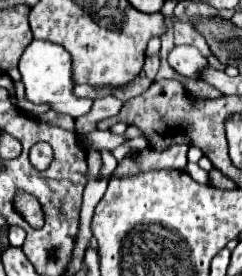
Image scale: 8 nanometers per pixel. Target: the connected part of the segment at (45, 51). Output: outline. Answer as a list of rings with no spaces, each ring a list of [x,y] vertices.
[[[32,40],[24,50],[18,70],[22,74],[22,84],[26,92],[26,100],[32,104],[50,104],[50,110],[58,114],[68,114],[74,120],[88,114],[92,110],[92,100],[74,96],[74,80],[72,80],[72,56],[70,52],[46,40]]]

